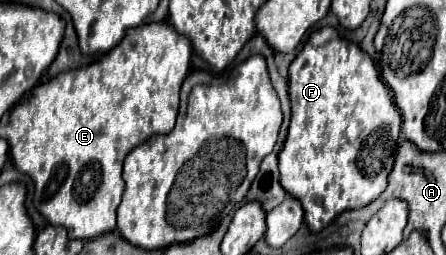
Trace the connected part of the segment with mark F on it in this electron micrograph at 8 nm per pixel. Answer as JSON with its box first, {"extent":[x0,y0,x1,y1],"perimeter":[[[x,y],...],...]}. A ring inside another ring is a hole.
{"extent":[279,28,401,232],"perimeter":[[[335,28],[311,32],[303,50],[291,62],[289,98],[293,118],[285,146],[279,152],[279,182],[303,204],[309,230],[319,232],[341,212],[371,204],[387,188],[387,176],[395,162],[393,154],[401,130],[401,114],[395,108],[387,86],[381,82],[371,56],[355,42],[343,40]]]}

